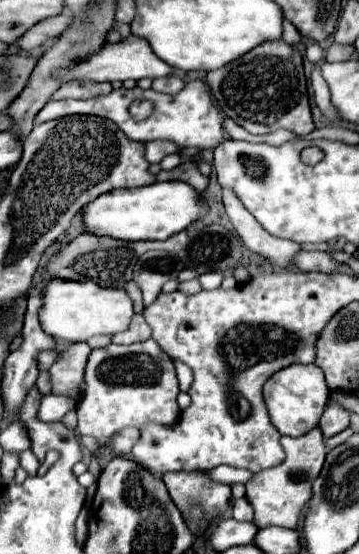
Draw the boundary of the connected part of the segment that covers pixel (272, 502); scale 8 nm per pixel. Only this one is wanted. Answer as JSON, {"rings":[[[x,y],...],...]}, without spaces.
{"rings":[[[313,428],[309,434],[291,438],[283,436],[281,446],[285,450],[283,464],[269,468],[261,474],[255,474],[245,486],[247,486],[247,500],[255,510],[255,526],[283,526],[283,528],[295,528],[301,516],[303,506],[309,502],[311,484],[321,472],[321,466],[325,462],[325,444],[319,428]]]}

